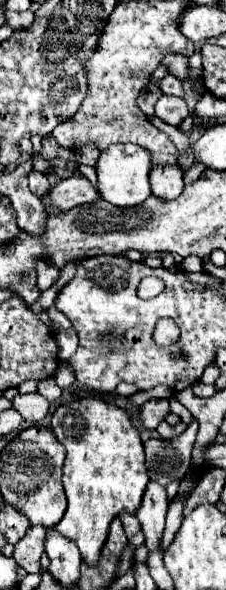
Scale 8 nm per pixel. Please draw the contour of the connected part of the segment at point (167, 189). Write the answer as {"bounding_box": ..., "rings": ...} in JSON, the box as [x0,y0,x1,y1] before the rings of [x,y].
{"bounding_box":[150,164,184,198],"rings":[[[178,164],[154,166],[150,172],[152,194],[160,198],[176,198],[184,190],[184,170]]]}

